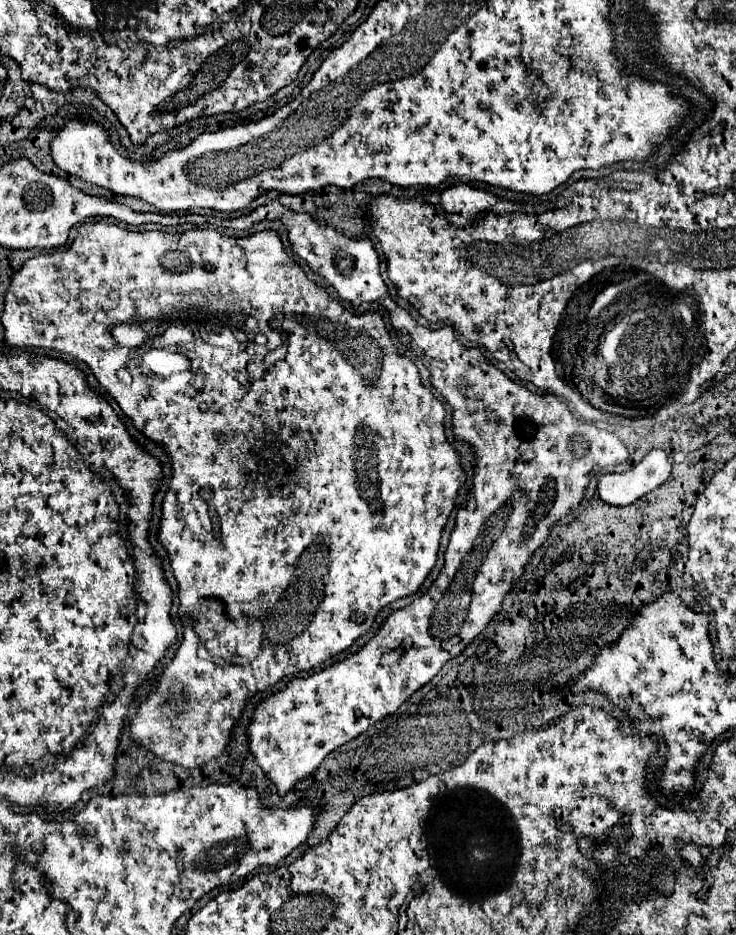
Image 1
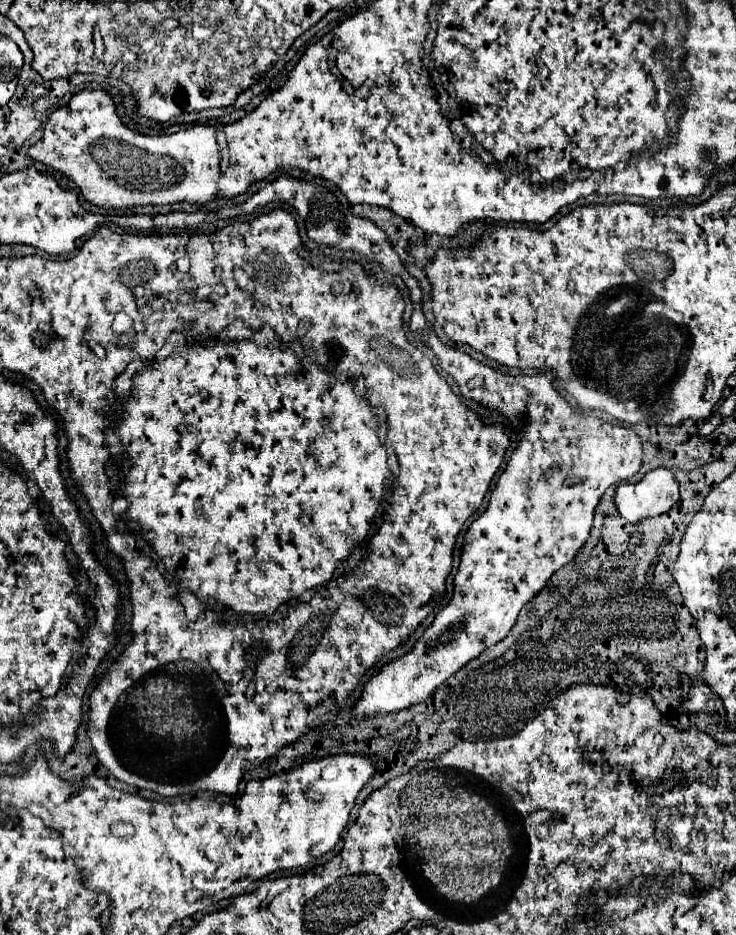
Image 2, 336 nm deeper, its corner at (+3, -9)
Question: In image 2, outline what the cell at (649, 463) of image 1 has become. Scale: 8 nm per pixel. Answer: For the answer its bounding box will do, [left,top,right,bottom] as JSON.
[614,467,678,523]

